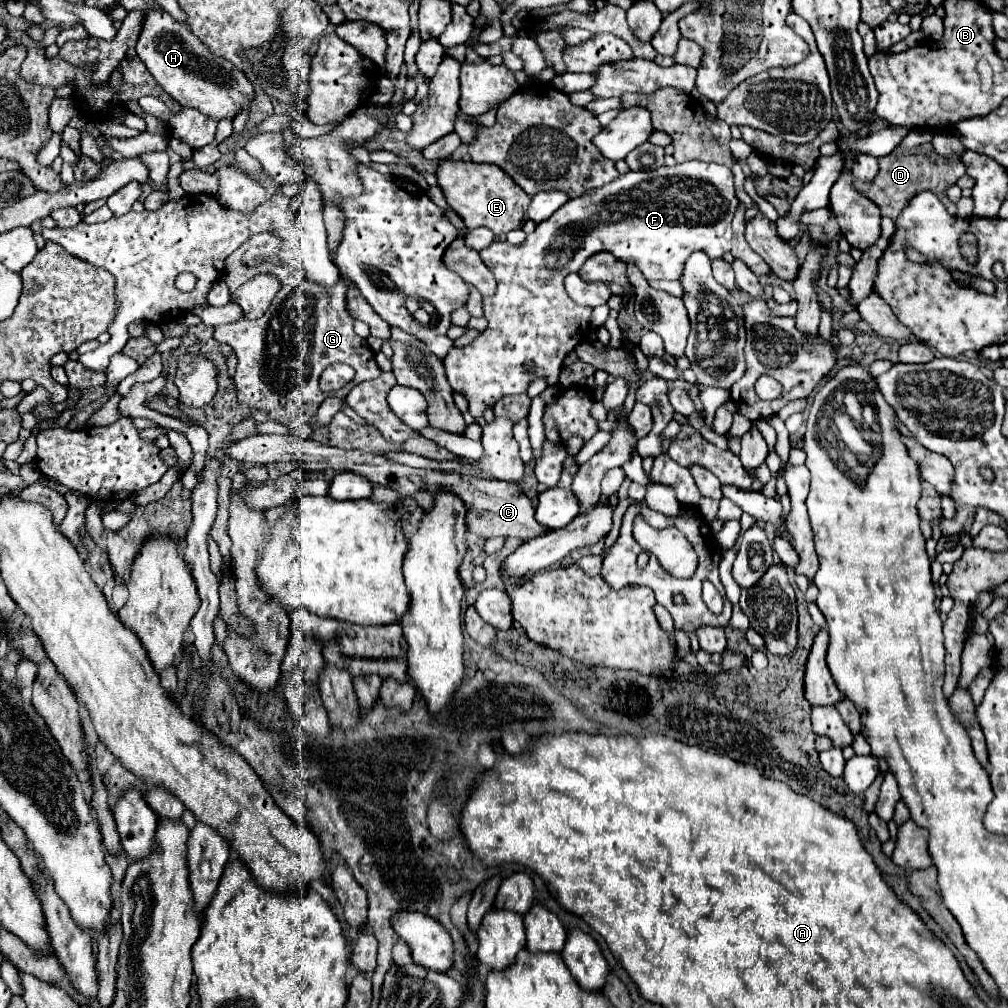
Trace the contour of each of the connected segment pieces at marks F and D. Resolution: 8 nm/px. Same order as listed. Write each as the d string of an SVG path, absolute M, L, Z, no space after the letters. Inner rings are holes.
M681 162L681 164L675 164L675 166L671 166L671 168L661 166L661 168L657 168L657 170L627 172L627 174L623 174L623 176L619 176L617 180L609 182L609 184L603 186L603 188L597 188L597 190L593 190L593 192L587 192L585 196L579 196L579 198L575 198L575 200L569 200L569 202L563 204L549 220L537 224L535 232L529 234L527 240L525 240L523 244L519 244L519 246L513 246L513 244L509 244L509 242L493 242L491 246L483 248L479 254L481 254L481 258L485 260L485 266L493 272L493 276L495 276L495 280L497 280L497 292L495 292L493 296L483 298L483 316L487 318L489 326L487 326L471 344L467 344L467 346L463 346L463 348L451 348L451 350L447 352L447 356L445 356L445 360L443 360L445 370L447 370L447 380L449 380L449 384L451 384L451 388L453 388L455 392L461 392L461 394L467 398L467 402L469 402L469 412L471 412L475 424L479 422L479 418L483 418L483 414L485 414L487 408L495 406L495 402L497 402L499 398L503 398L503 396L507 396L507 394L519 394L519 392L525 392L525 390L527 390L529 382L531 382L535 376L525 374L523 362L533 362L533 364L535 364L535 372L537 372L539 376L545 376L545 378L547 378L547 384L553 386L553 384L557 384L557 378L559 378L559 372L561 372L561 366L563 366L563 358L565 358L579 342L583 342L583 340L587 338L589 328L591 328L589 318L591 318L593 308L575 304L575 302L569 298L569 294L567 294L565 288L563 288L563 278L565 278L565 274L577 272L577 270L585 264L585 260L591 258L591 256L597 254L597 252L611 252L617 260L621 260L621 262L625 262L625 264L637 266L647 280L677 280L677 278L681 276L681 264L685 264L685 260L687 260L687 256L689 256L691 252L695 252L695 250L705 250L705 252L709 254L709 258L713 260L713 258L721 258L725 252L731 250L731 236L733 236L733 232L731 232L731 218L733 218L733 214L735 214L737 204L739 204L739 200L737 200L735 190L733 190L733 172L731 172L729 168L719 166L719 164L705 164L705 162Z
M897 146L893 154L879 158L877 176L869 182L855 182L855 188L881 208L881 216L889 216L893 220L901 214L905 204L909 204L913 194L919 194L921 190L935 192L937 198L949 210L949 214L955 214L957 206L947 198L947 188L953 186L961 176L965 176L965 166L959 158L957 160L945 160L945 158L941 158L929 150L923 150L919 154L909 154L907 150Z

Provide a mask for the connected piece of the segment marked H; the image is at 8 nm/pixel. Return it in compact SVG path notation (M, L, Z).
M145 12L135 48L153 78L181 106L193 106L215 120L223 120L235 118L253 98L253 86L247 76L233 68L229 60L213 56L205 44L187 30L187 26L173 20L167 12Z

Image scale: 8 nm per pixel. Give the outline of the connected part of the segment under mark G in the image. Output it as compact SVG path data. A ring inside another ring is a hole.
M255 234L225 260L223 278L231 292L257 274L277 276L281 288L261 318L249 320L247 316L241 316L237 322L219 324L215 326L215 340L229 344L237 356L237 370L233 376L237 400L245 406L263 408L269 412L271 420L289 426L297 438L305 440L311 434L309 418L319 410L325 398L345 398L353 386L377 378L381 370L375 362L375 352L353 332L353 320L349 320L349 314L345 312L345 292L341 292L341 284L335 288L335 300L317 296L317 288L301 276L301 268L281 264L281 260L273 256L275 248L279 246L273 244L273 234ZM335 362L355 368L355 378L345 390L323 392L319 390L319 376Z

